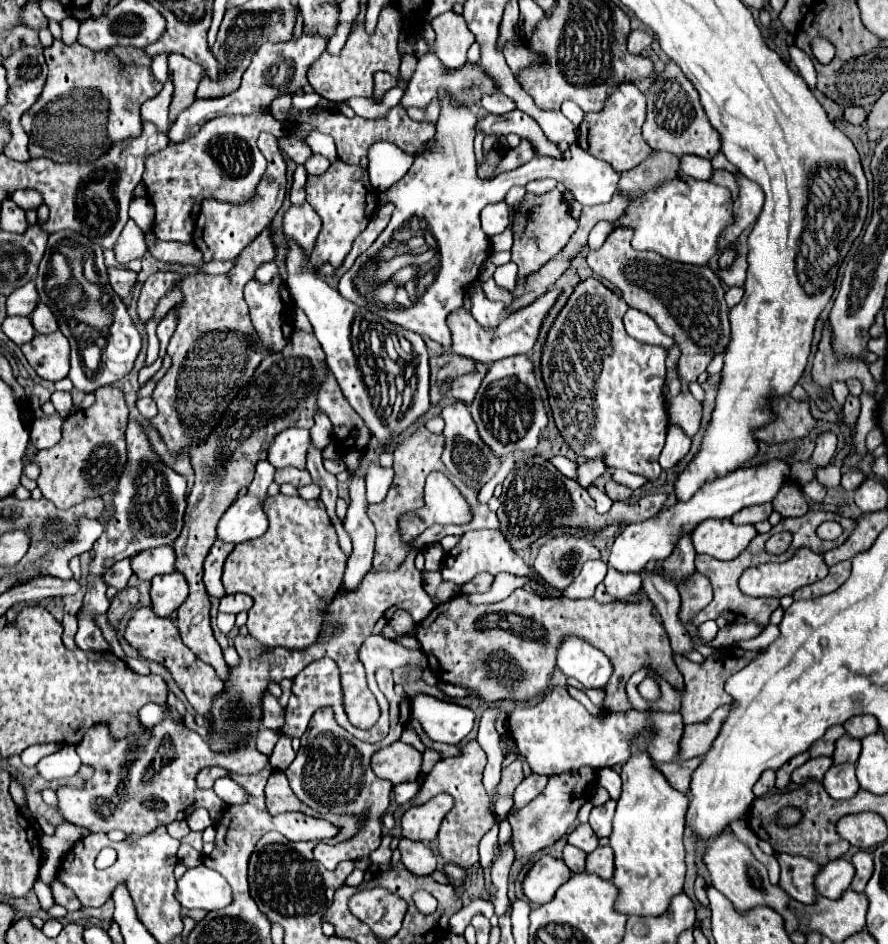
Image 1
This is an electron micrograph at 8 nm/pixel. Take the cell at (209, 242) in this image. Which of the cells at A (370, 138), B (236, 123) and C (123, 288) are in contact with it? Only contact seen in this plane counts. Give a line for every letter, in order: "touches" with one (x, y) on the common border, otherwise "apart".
A: touches (280, 147)
B: touches (256, 185)
C: apart

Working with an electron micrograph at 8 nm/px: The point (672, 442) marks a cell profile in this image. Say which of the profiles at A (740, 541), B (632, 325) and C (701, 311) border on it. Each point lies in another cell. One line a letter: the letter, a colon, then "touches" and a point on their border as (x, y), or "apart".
A: apart
B: apart
C: touches (681, 428)

